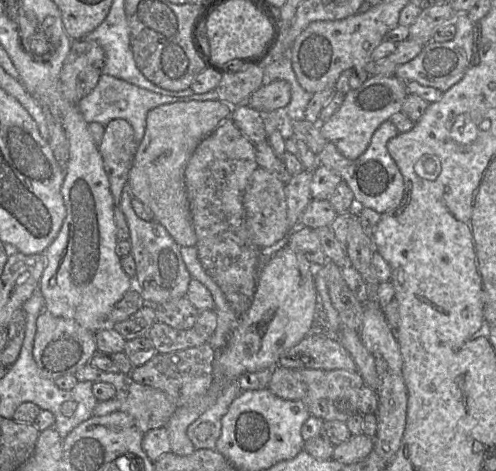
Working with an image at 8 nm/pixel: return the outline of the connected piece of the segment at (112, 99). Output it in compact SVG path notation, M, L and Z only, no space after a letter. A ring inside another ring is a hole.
M101 74L95 88L77 103L77 108L87 123L97 122L106 126L114 119L126 120L134 131L136 142L139 143L144 137L146 116L151 109L173 102L188 102L192 100L207 101L217 99L218 93L215 89L207 93L194 93L190 96L183 97L165 96L140 88L113 76Z

